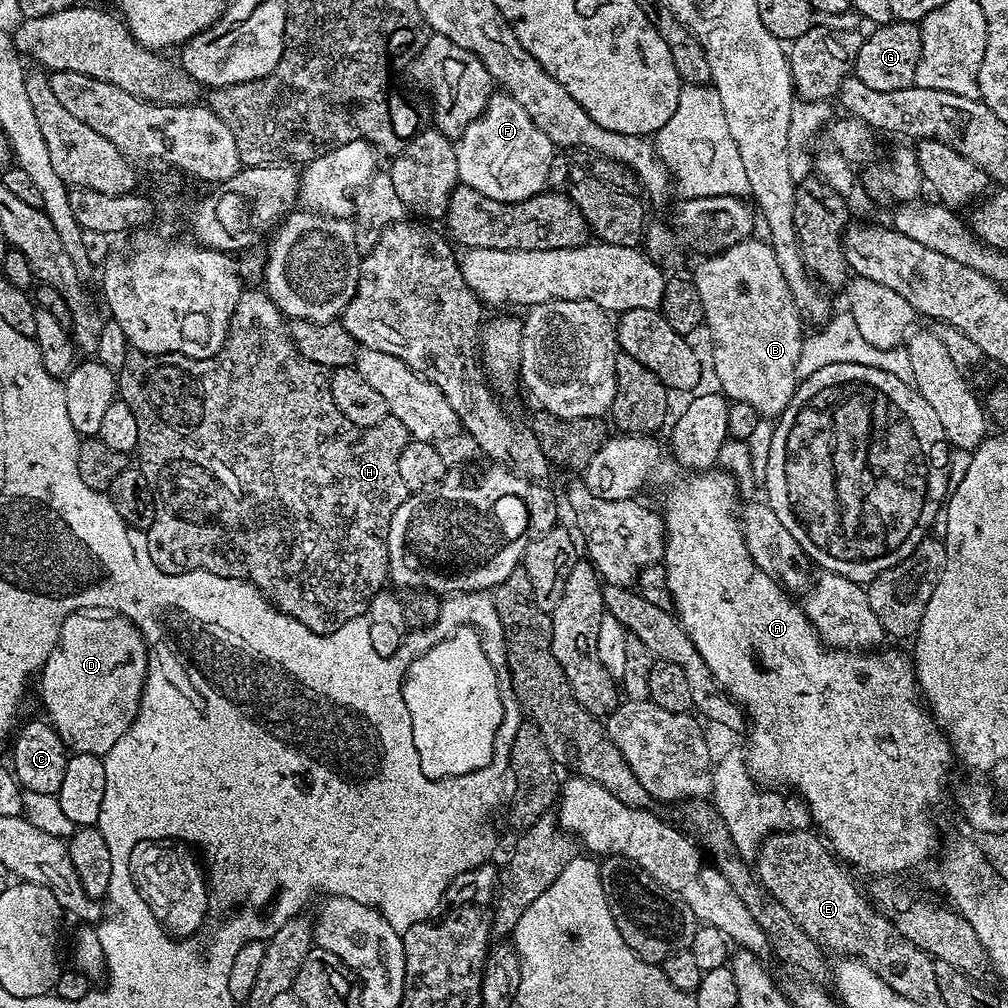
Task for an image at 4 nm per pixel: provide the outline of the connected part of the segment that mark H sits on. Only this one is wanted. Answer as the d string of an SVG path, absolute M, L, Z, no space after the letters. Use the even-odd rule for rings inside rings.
M245 287L241 291L228 323L228 337L218 354L199 360L182 354L150 356L147 352L130 350L118 369L118 392L127 399L130 410L134 410L134 418L138 418L135 455L140 456L138 467L155 493L155 516L146 529L146 547L153 562L163 572L213 572L235 580L247 580L271 594L275 603L289 616L305 624L312 632L321 634L341 628L346 622L367 613L368 601L389 579L388 526L395 511L410 495L406 482L402 482L402 474L398 474L398 458L402 458L402 450L410 437L406 426L391 418L369 428L354 426L354 422L334 406L329 369L318 362L310 362L310 358L297 350L285 317L263 287Z

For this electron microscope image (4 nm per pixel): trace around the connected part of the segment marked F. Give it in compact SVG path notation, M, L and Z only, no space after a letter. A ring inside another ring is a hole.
M494 94L480 119L466 128L455 145L459 183L502 202L518 202L545 191L554 155L554 145L538 126L506 94Z

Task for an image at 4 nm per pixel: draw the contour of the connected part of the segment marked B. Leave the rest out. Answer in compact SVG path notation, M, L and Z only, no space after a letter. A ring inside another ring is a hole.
M749 238L725 248L723 252L709 255L696 268L694 279L698 294L702 294L706 329L712 335L712 368L716 371L719 391L729 401L752 406L761 417L776 418L786 410L796 392L799 351L806 337L800 329L802 317L794 306L790 286L778 266L771 243L764 244L757 238Z

